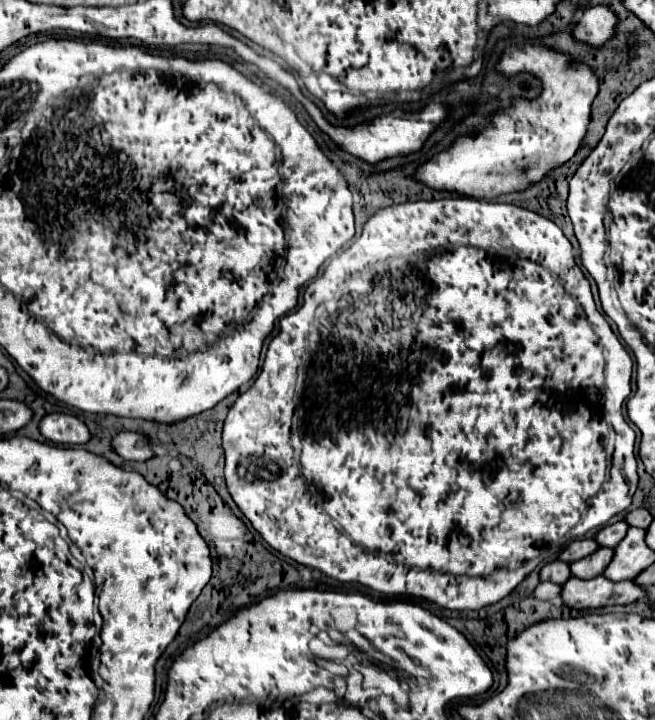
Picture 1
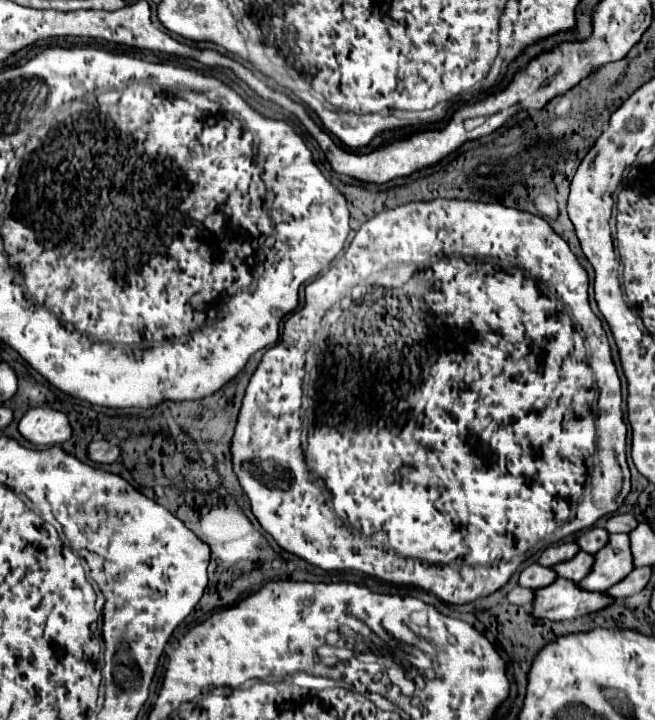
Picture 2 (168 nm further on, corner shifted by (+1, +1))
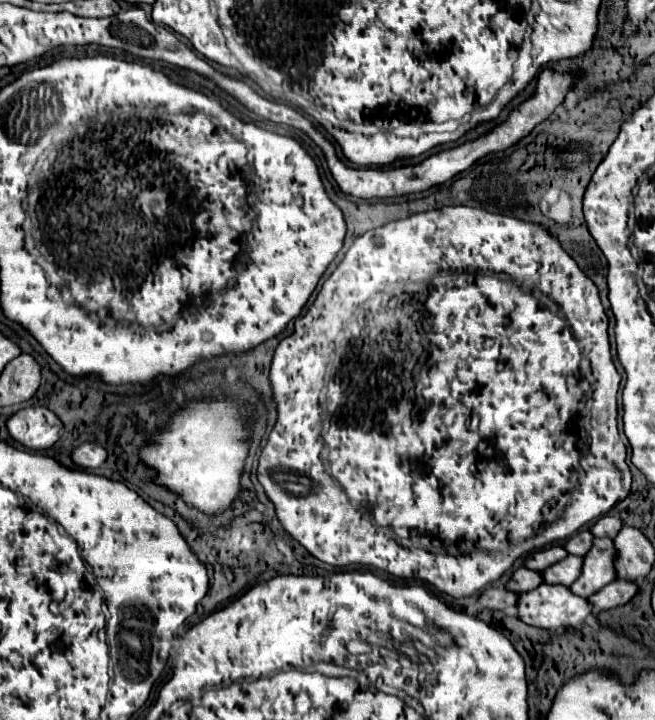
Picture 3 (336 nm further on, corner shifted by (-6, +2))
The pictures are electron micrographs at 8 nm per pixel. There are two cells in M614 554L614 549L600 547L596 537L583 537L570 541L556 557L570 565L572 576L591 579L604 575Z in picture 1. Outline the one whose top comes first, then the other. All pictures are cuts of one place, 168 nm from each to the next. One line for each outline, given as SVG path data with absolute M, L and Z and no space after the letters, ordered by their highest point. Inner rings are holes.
M596 537L575 539L570 541L562 551L557 554L557 558L564 560L569 565L590 556L593 552L600 548L600 543L597 542Z
M600 547L593 554L590 554L590 556L585 556L585 558L581 558L581 560L570 564L572 576L591 579L604 575L605 569L607 569L607 566L613 560L614 554L614 549Z

